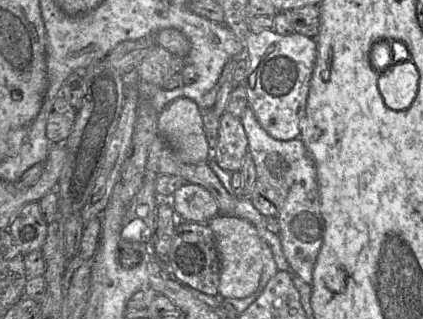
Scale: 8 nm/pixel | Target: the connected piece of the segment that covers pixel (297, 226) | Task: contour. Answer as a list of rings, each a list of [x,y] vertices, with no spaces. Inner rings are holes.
[[[248,103],[240,120],[247,136],[248,151],[255,165],[257,179],[271,185],[282,196],[277,216],[280,231],[277,235],[284,256],[295,273],[311,286],[325,229],[315,162],[300,138],[288,141],[272,138],[261,127]]]

